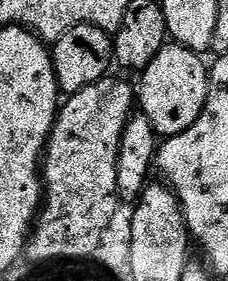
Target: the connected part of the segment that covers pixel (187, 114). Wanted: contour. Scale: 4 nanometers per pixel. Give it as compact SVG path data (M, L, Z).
M166 44L139 75L138 106L148 117L150 124L154 124L157 135L172 138L186 132L186 128L190 128L190 124L194 124L204 111L204 106L208 103L210 70L200 58L203 57L195 50Z

